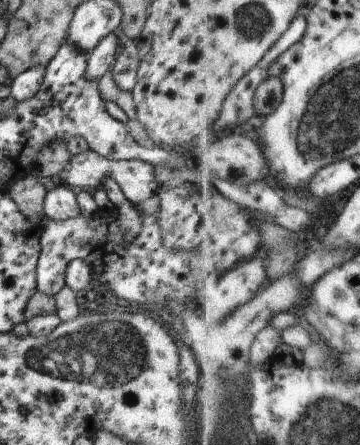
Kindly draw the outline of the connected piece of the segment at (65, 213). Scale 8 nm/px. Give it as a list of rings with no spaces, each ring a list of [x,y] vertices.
[[[52,183],[44,196],[43,209],[47,218],[55,221],[80,215],[76,191],[66,184]]]

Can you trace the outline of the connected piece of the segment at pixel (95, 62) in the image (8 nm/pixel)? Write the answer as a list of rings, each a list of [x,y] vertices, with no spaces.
[[[119,33],[108,34],[100,40],[98,46],[88,54],[88,66],[86,67],[86,78],[88,80],[100,80],[108,68],[115,63],[120,49],[121,38]]]

